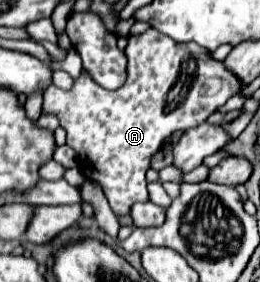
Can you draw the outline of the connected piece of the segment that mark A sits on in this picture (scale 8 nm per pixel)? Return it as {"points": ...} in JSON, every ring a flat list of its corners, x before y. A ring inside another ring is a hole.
{"points":[[151,28,139,36,129,36,127,44,127,80,117,90,103,90,85,70,75,80,73,90,63,92,51,86,43,96,41,114,53,114,59,118,59,126,67,132,67,144,79,156,79,168,87,180,97,182,115,214,129,214,133,202,147,202,147,182,145,172,151,168,151,158,161,150,163,142,177,130,187,130,205,122,213,112,217,112,231,96,239,94,241,84,223,62,211,60,207,50,201,50,195,42,175,44,173,38]]}

